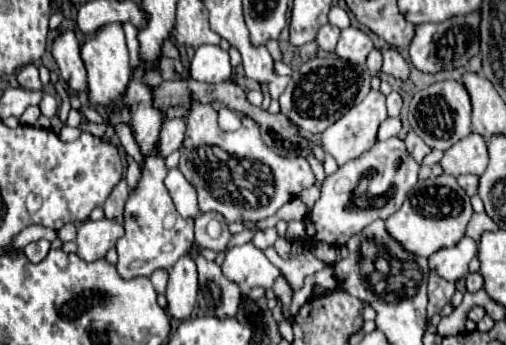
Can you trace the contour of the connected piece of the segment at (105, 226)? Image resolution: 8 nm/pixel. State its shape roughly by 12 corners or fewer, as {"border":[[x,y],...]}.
{"border":[[108,218],[78,226],[78,256],[94,262],[124,236]]}

